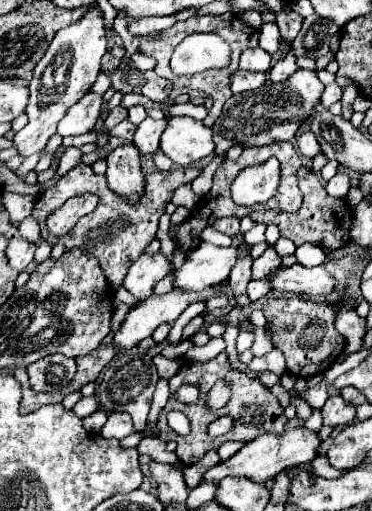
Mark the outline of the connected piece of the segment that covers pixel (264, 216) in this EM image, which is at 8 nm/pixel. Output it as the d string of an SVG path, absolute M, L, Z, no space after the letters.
M308 167L298 169L298 183L306 183L306 191L304 191L304 203L296 213L264 209L264 211L250 213L252 221L266 223L266 225L274 223L280 229L282 237L292 239L296 245L302 245L302 243L318 245L326 255L346 247L350 243L350 225L352 225L352 209L348 207L348 203L344 199L330 197L324 189L324 181L316 173L312 173Z

